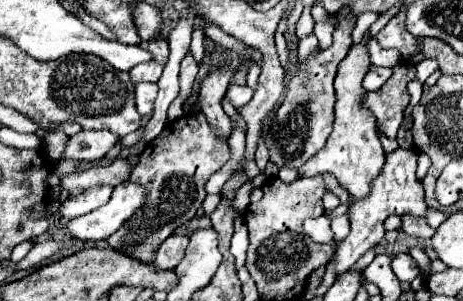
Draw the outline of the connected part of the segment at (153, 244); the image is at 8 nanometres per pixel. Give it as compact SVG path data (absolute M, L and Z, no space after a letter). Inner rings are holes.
M187 113L177 121L167 123L167 127L161 131L161 135L155 139L155 143L149 143L145 147L145 151L139 157L137 167L131 173L131 183L139 183L141 187L145 187L149 199L147 203L115 233L109 237L109 245L125 255L131 255L135 259L143 259L145 263L153 263L155 257L155 249L183 223L187 223L189 219L195 217L197 209L201 207L203 199L205 199L205 183L209 181L209 177L219 171L227 161L231 159L231 149L227 139L219 139L215 135L215 129L211 127L211 123L205 119L203 113Z

